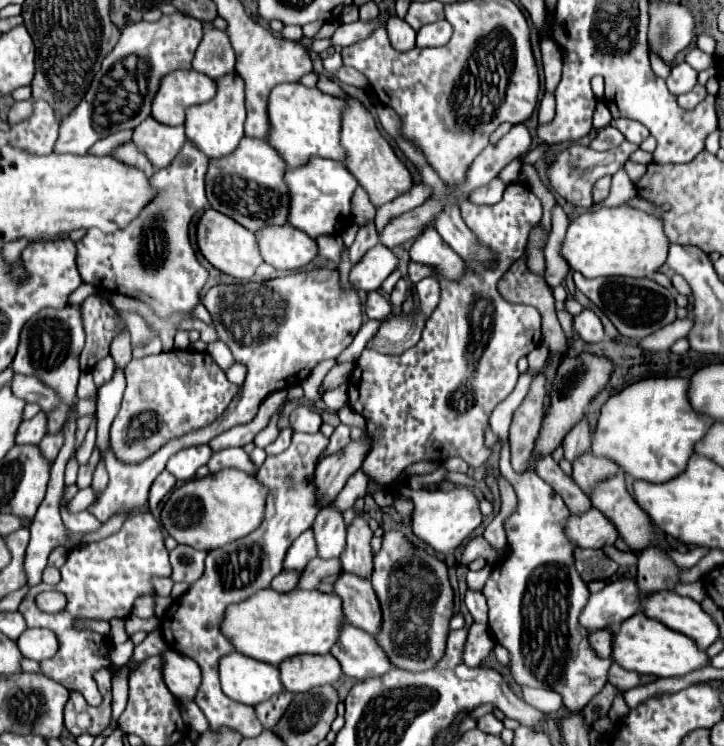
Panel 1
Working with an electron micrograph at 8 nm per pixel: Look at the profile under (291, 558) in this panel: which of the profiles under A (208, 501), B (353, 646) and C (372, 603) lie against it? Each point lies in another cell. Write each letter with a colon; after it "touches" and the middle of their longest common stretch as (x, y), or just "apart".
A: apart
B: apart
C: apart

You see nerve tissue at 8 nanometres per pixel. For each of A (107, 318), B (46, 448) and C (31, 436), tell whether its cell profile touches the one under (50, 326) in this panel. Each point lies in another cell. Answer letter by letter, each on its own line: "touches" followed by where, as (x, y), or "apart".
A: touches (84, 337)
B: touches (52, 433)
C: touches (46, 423)

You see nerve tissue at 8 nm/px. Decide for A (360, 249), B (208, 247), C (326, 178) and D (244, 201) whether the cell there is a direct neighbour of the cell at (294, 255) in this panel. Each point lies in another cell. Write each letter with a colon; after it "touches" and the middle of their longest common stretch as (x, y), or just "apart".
A: apart
B: touches (258, 248)
C: touches (302, 231)
D: touches (272, 225)

